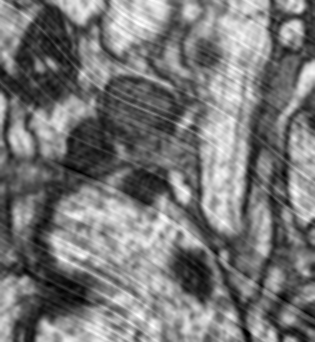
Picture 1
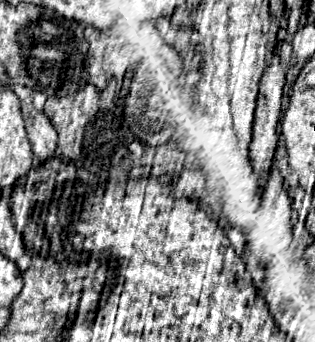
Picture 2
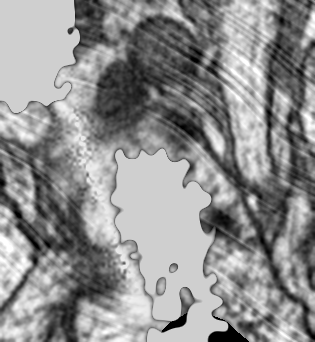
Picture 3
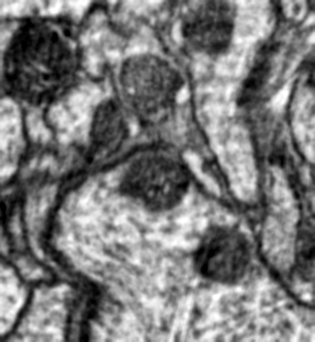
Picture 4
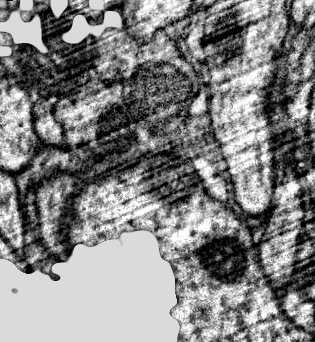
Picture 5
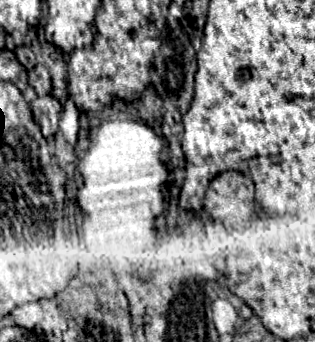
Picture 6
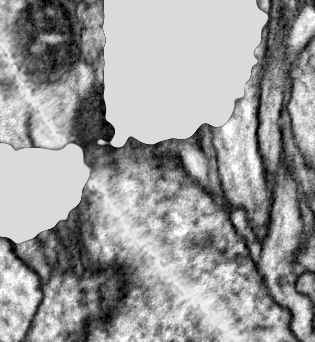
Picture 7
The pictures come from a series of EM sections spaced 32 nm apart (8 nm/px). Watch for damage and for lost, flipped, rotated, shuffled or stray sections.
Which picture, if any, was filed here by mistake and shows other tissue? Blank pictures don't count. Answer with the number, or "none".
6

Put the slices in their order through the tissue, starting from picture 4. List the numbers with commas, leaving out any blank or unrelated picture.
4, 5, 1, 3, 7, 2

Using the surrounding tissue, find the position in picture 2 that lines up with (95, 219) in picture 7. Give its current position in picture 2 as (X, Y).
(77, 215)

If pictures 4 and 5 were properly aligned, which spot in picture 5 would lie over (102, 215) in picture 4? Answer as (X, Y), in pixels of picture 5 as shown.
(123, 210)

